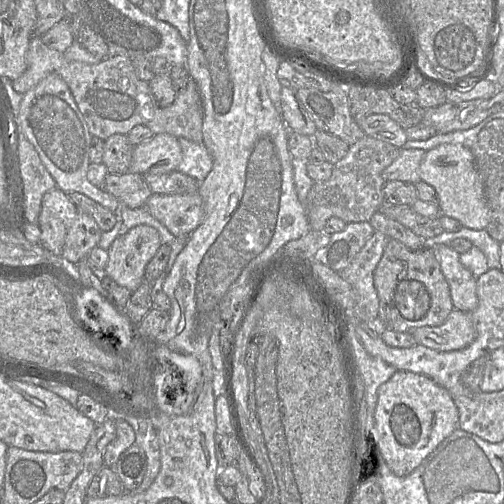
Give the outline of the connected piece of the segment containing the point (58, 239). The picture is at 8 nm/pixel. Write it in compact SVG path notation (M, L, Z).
M58 187L47 191L42 197L38 218L42 247L61 256L67 231L76 215L77 207L64 191Z

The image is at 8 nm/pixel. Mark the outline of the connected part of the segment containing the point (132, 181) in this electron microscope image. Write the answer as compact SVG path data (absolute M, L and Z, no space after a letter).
M129 171L122 174L108 173L102 188L113 195L122 206L131 209L143 207L152 195L144 177Z

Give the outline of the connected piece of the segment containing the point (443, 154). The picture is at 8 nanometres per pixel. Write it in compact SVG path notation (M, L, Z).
M444 143L426 151L420 164L419 174L422 181L435 189L441 214L456 219L463 227L474 230L487 228L490 209L469 148L460 144Z

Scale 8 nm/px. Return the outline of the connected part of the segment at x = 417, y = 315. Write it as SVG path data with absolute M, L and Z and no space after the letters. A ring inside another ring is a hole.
M389 239L373 272L373 282L379 299L380 328L411 333L415 328L439 326L454 308L449 285L431 243L420 250L411 250Z

